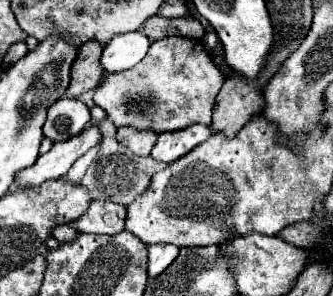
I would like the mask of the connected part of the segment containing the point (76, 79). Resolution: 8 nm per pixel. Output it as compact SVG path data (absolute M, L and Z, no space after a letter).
M94 41L84 43L78 49L78 55L70 69L72 79L66 89L66 97L78 97L78 95L94 89L100 83L100 77L104 73L102 67L96 65L100 59L100 53L102 53L102 45L98 45Z

